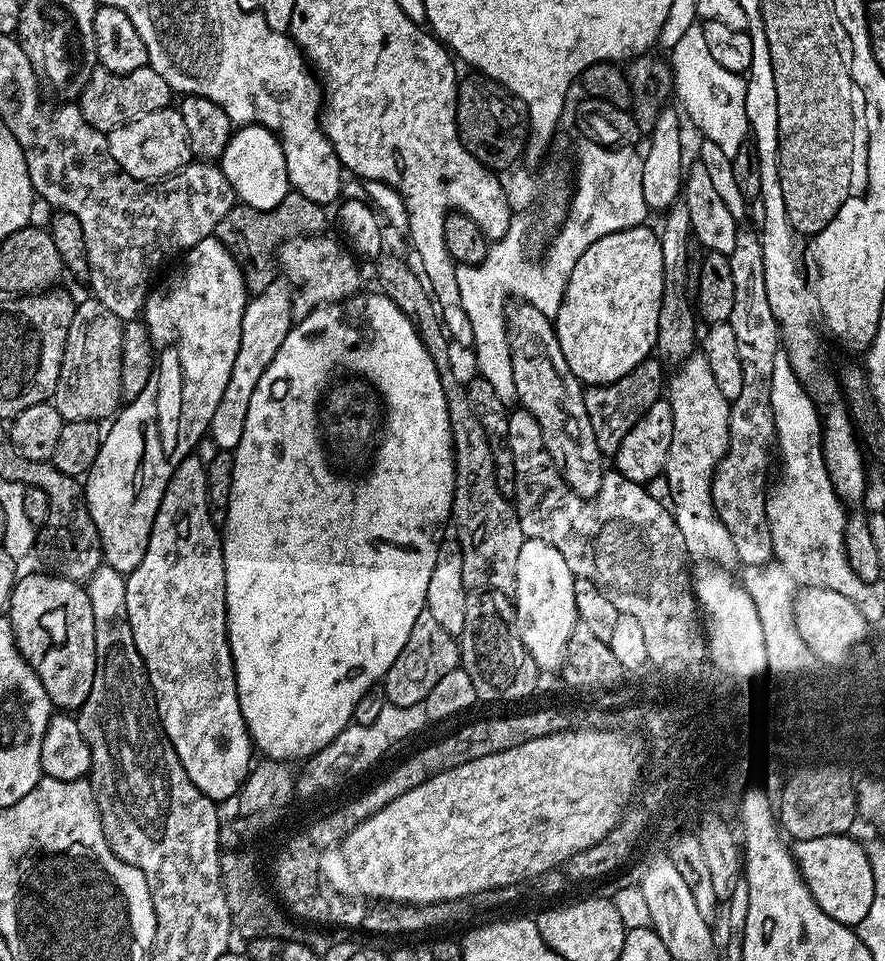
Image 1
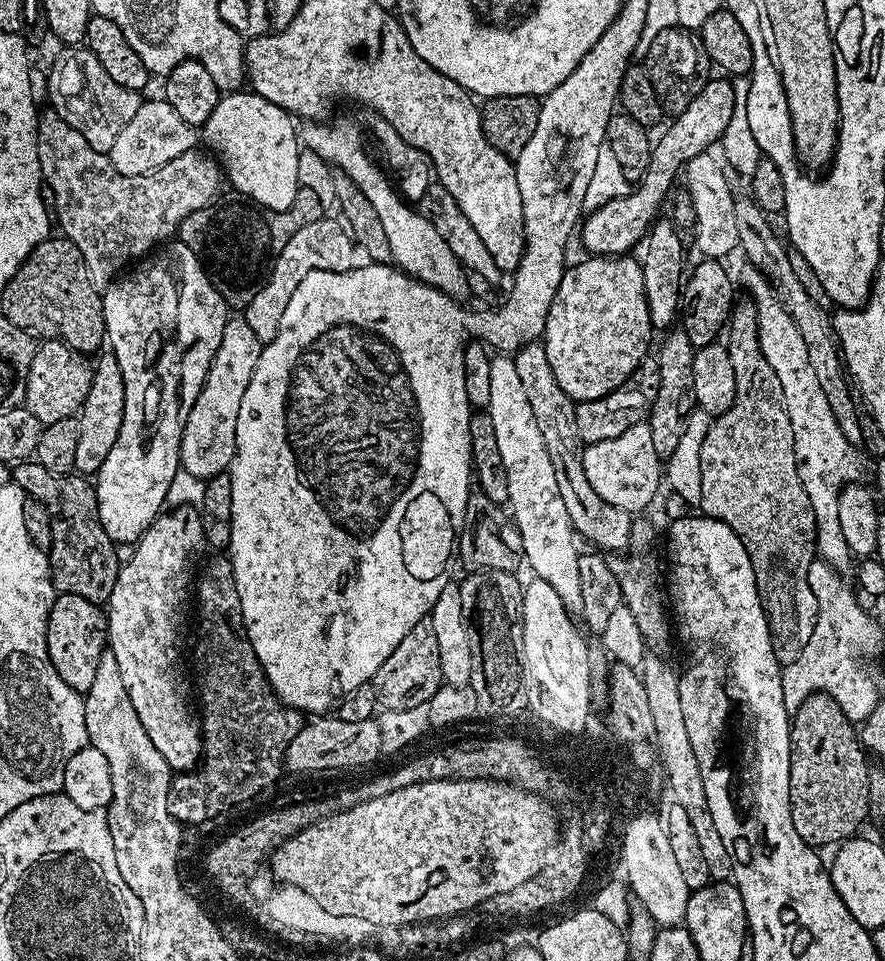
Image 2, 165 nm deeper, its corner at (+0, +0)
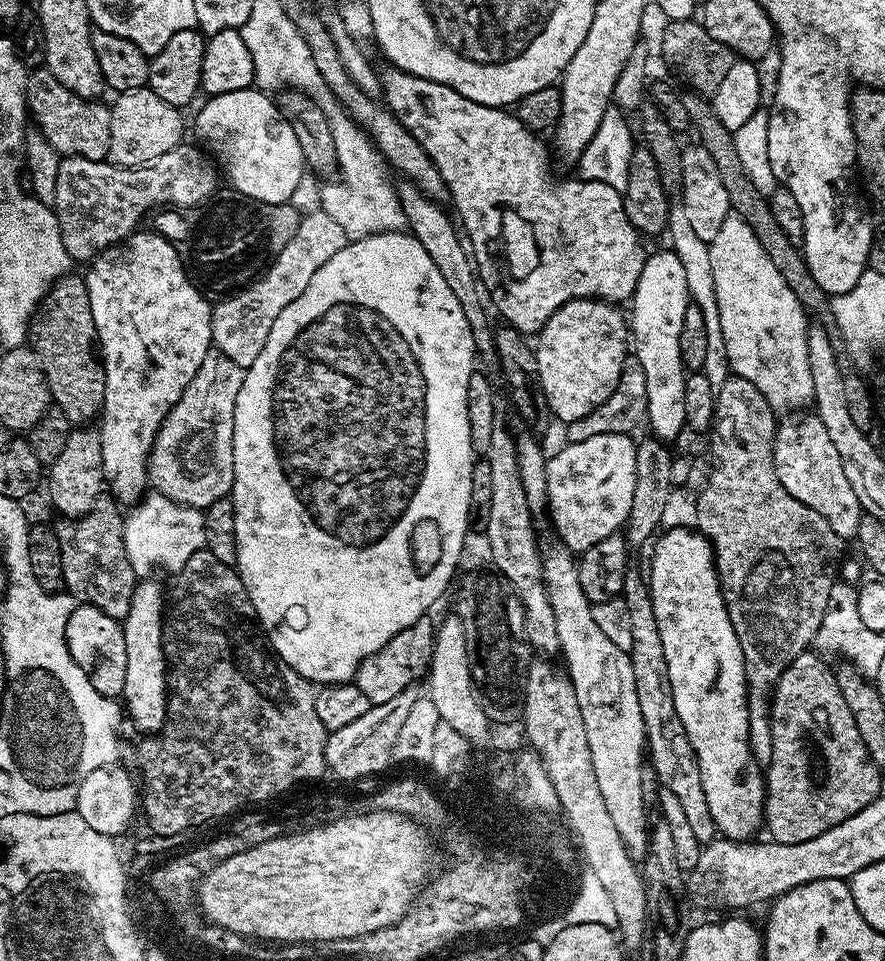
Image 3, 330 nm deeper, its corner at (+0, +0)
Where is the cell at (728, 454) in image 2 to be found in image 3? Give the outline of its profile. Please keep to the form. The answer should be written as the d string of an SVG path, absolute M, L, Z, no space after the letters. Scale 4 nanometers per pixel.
M729 375L728 380L722 382L722 386L716 389L716 418L710 429L712 468L710 464L710 471L707 473L696 498L698 514L695 523L698 531L712 544L712 553L716 556L716 573L720 579L722 598L726 602L726 610L730 614L730 622L734 626L734 634L738 634L738 642L742 646L744 673L748 682L748 735L753 753L760 758L766 758L772 752L771 694L773 687L778 682L778 678L790 666L790 662L794 662L794 658L800 656L813 645L819 627L822 626L823 615L826 614L826 602L830 599L830 588L838 580L838 565L842 560L842 555L840 556L842 542L838 538L838 534L834 534L834 530L830 530L830 522L826 522L826 518L822 518L822 514L818 514L818 510L810 510L810 506L806 506L802 502L798 502L798 498L786 494L782 482L778 482L778 474L772 461L772 443L776 441L778 419L776 420L772 411L774 411L772 401L765 396L762 390L758 390L758 386L754 386L754 382L741 376Z

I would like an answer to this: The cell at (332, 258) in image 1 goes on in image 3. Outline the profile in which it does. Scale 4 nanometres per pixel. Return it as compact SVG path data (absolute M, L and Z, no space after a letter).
M313 210L301 215L300 225L294 233L294 238L286 242L283 250L272 257L266 271L255 281L254 287L245 286L231 294L212 310L212 343L230 362L238 362L238 366L247 369L262 354L262 346L266 346L266 338L270 338L270 326L274 326L274 318L306 290L310 278L350 243L350 237L330 214L322 210Z

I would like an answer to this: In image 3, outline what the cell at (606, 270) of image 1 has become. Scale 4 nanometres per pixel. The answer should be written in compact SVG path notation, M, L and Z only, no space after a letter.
M571 300L554 310L535 337L538 378L542 378L549 413L555 419L557 416L561 425L567 426L578 418L586 418L586 414L602 406L602 402L614 394L614 386L618 386L624 360L630 355L630 324L625 313L623 316L616 308L619 307L615 303L606 300Z

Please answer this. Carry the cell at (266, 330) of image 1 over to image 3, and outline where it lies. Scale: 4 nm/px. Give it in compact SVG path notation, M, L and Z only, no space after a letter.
M213 350L162 422L148 455L148 482L174 503L208 508L231 493L234 482L234 406L245 369Z

